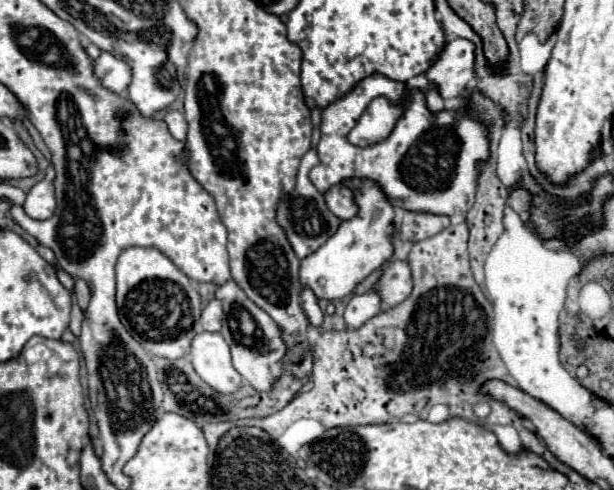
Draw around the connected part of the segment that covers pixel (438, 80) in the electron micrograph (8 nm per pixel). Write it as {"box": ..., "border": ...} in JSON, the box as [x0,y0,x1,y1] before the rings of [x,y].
{"box":[425,39,475,99],"border":[[[467,39],[447,41],[425,71],[425,79],[429,83],[427,89],[439,89],[443,99],[459,97],[473,79],[473,51],[475,45]]]}

